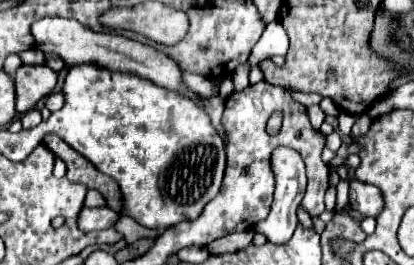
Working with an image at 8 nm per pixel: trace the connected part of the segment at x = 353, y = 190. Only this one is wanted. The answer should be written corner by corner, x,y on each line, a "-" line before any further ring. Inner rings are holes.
350,181
350,205
364,217
376,217
384,207
384,199
376,185
368,185
362,181

